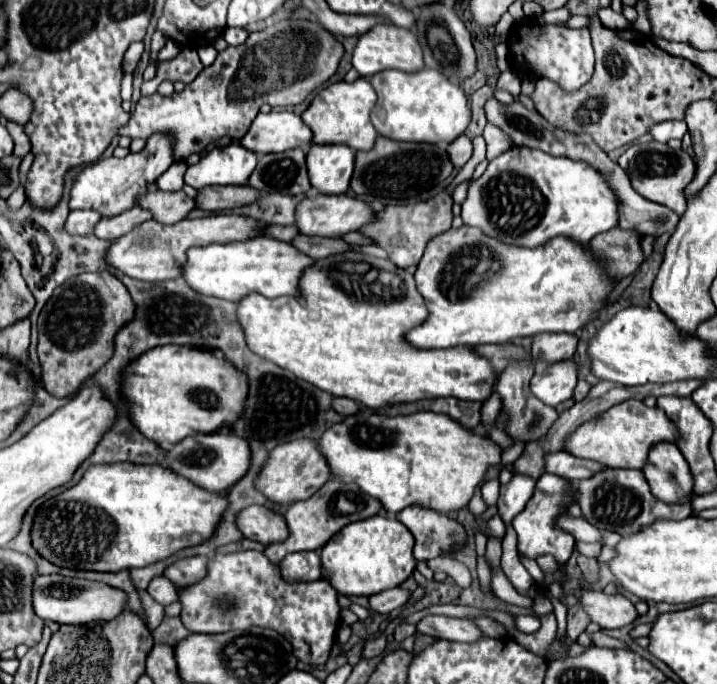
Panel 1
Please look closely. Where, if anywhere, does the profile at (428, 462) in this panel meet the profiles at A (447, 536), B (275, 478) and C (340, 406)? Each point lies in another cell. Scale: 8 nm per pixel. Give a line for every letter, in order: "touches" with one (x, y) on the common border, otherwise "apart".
A: touches (421, 507)
B: touches (324, 458)
C: touches (352, 414)

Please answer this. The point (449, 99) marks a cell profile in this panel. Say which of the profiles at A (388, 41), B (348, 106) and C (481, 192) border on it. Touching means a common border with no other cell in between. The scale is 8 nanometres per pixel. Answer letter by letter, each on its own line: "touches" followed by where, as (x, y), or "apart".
A: touches (397, 69)
B: touches (374, 106)
C: apart

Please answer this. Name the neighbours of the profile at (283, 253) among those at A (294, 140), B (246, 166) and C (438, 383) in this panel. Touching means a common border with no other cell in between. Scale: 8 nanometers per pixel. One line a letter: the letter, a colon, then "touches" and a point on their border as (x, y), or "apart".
A: apart
B: apart
C: touches (268, 297)

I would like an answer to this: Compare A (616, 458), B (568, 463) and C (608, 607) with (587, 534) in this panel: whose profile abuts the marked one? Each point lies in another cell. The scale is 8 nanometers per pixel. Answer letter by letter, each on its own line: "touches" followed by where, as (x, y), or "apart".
A: apart
B: apart
C: apart

